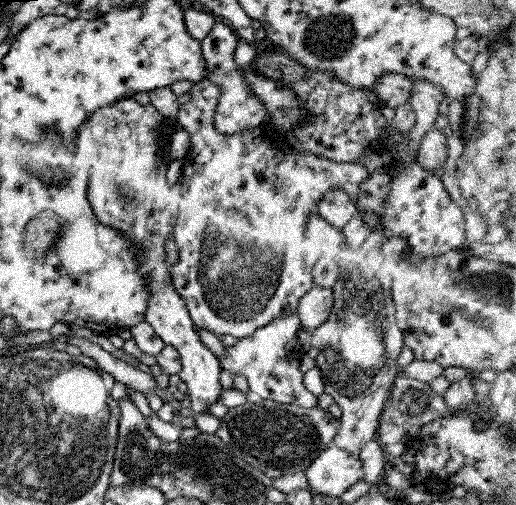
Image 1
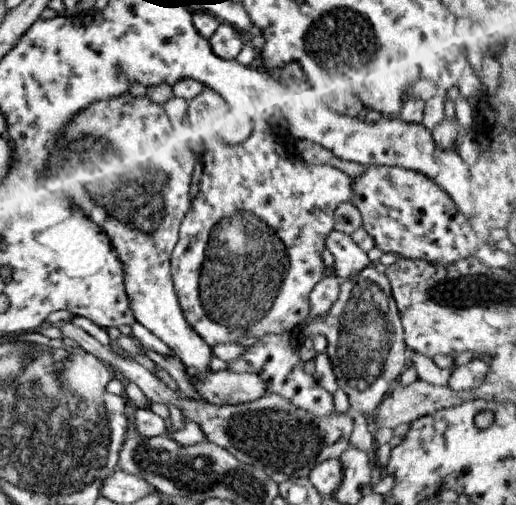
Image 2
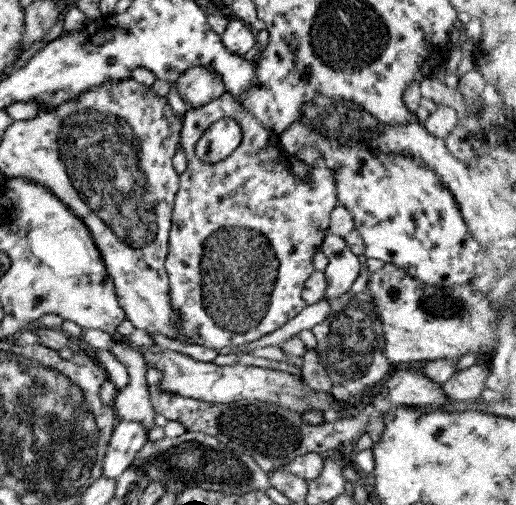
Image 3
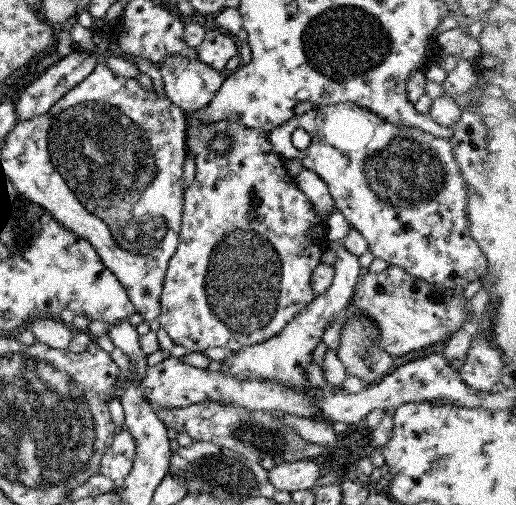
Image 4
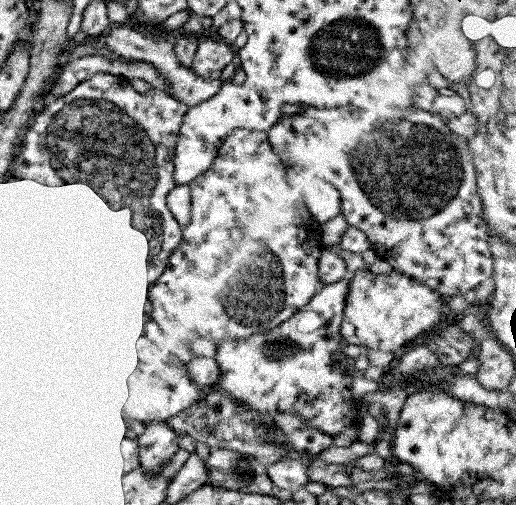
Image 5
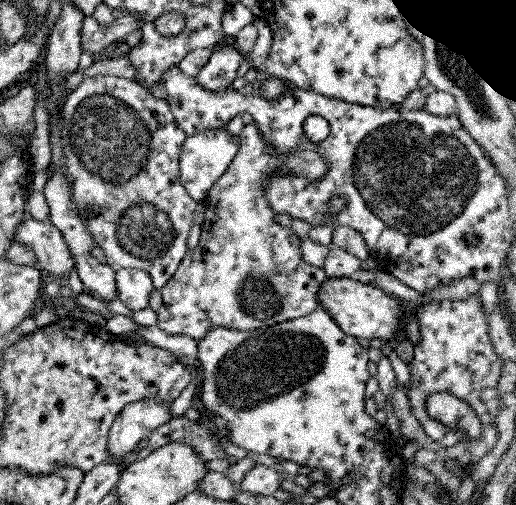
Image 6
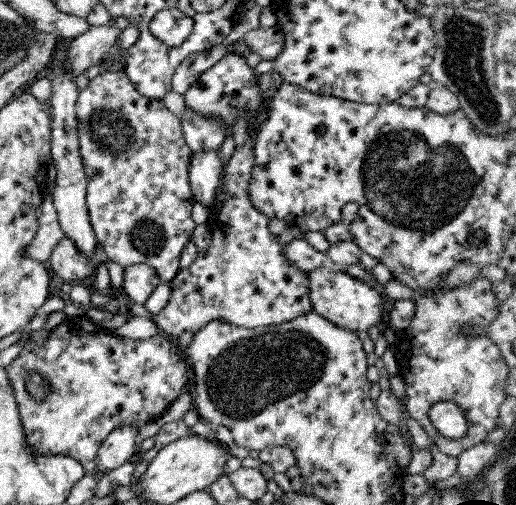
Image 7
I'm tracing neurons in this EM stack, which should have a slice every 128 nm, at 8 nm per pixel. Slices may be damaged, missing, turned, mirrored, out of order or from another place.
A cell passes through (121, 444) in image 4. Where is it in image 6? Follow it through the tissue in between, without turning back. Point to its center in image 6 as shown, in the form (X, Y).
(96, 484)

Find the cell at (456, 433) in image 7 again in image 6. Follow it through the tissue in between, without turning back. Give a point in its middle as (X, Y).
(445, 409)

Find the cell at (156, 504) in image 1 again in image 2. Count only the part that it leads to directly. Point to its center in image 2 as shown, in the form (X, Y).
(123, 488)

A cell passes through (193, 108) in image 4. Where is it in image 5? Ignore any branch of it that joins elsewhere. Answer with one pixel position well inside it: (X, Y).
(128, 42)

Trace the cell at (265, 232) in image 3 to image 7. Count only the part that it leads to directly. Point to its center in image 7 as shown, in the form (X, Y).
(242, 279)

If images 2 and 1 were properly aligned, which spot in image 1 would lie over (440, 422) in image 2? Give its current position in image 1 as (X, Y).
(436, 428)

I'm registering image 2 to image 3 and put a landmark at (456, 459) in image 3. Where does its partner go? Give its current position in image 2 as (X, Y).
(472, 450)

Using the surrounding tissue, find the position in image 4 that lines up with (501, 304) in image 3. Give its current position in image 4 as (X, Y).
(501, 293)

